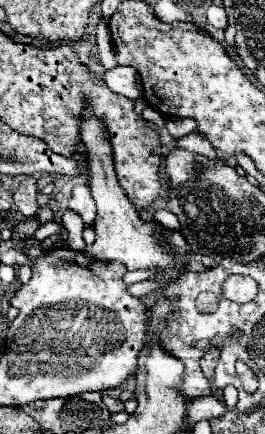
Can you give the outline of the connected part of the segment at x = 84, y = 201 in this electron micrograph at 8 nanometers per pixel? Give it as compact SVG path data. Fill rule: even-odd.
M79 184L73 188L71 200L69 200L69 210L77 212L81 216L81 220L85 222L85 226L93 226L95 222L95 200L91 198L91 192L85 184Z

